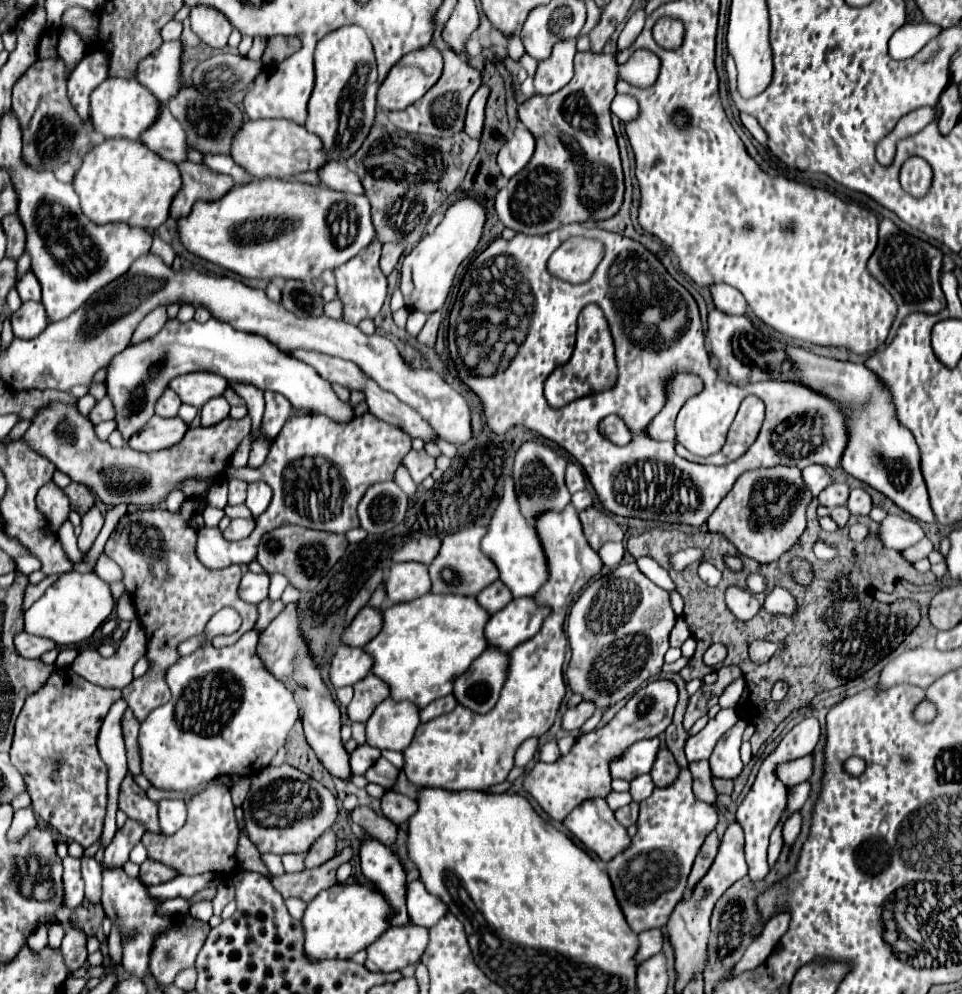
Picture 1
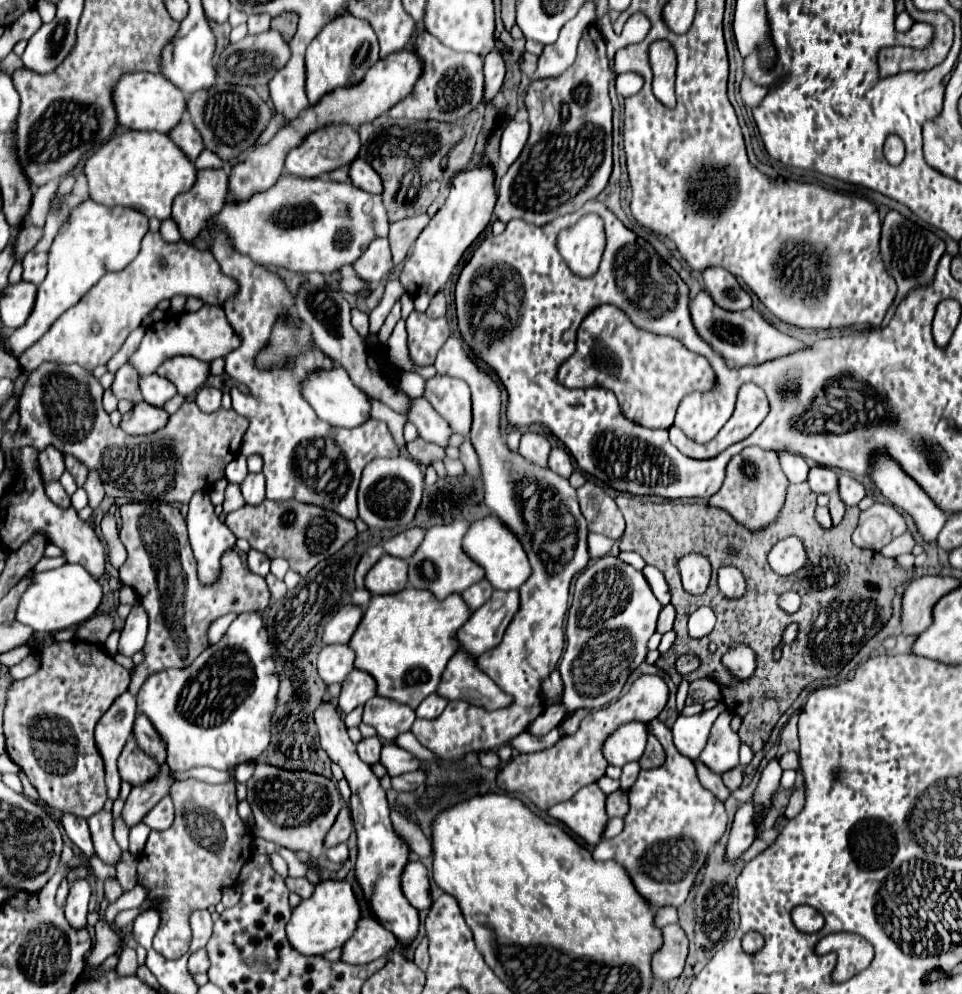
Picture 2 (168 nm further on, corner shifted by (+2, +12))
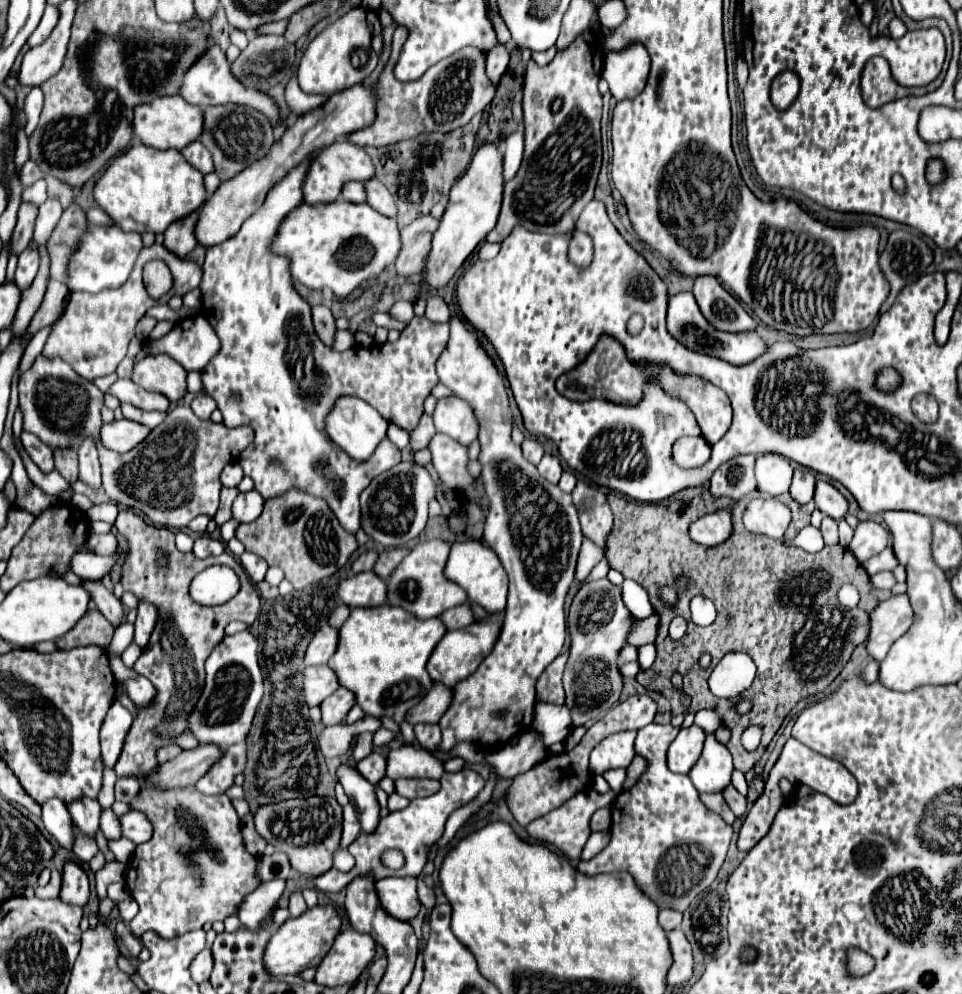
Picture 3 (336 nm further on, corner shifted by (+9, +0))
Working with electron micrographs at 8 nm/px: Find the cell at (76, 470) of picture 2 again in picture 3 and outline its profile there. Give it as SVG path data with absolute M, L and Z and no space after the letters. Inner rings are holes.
M54 448L56 470L74 484L78 480L78 454L74 448Z

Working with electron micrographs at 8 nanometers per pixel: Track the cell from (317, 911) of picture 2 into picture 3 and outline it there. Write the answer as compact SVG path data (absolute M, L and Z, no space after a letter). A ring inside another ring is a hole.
M316 906L306 910L302 916L298 918L288 918L268 940L266 950L264 950L264 958L262 962L266 964L266 972L272 976L294 976L300 974L306 968L316 968L318 960L322 960L322 956L326 956L326 948L330 948L330 944L334 942L334 936L340 932L340 916L334 910L334 906Z

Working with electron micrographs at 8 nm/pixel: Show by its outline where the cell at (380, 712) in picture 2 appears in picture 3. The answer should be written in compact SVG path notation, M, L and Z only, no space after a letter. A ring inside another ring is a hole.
M364 716L362 720L358 720L354 724L342 722L342 724L324 728L318 734L318 744L320 744L320 750L322 750L322 754L326 758L336 758L336 756L346 754L354 746L358 734L362 734L362 732L376 732L378 728L380 728L380 720L378 718Z

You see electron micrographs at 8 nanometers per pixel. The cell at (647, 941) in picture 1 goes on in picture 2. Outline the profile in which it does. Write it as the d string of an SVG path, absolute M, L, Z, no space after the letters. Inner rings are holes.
M659 908L655 912L655 926L657 928L663 928L671 922L677 922L677 910L675 908Z

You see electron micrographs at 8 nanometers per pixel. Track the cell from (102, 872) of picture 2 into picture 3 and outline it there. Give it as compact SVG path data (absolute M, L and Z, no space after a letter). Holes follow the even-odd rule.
M72 824L72 830L74 830L74 844L72 844L72 852L76 854L78 860L82 862L88 862L96 852L98 852L98 846L96 846L96 840L92 840L92 836L80 832L80 828L76 828Z

